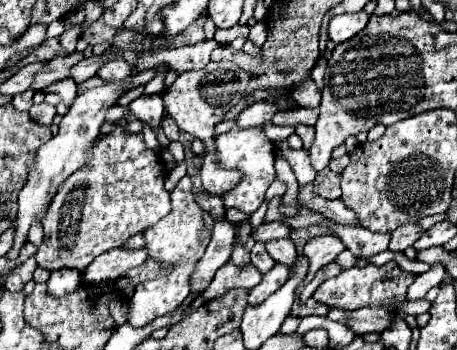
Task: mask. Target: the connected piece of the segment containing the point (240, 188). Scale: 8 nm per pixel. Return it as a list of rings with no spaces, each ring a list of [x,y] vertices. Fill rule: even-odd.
[[[248,127],[248,129],[230,129],[228,133],[218,135],[216,139],[216,163],[222,169],[234,169],[240,171],[242,177],[238,185],[230,191],[226,191],[222,197],[224,207],[230,209],[240,209],[244,213],[254,213],[262,203],[264,203],[264,193],[270,187],[270,183],[276,179],[274,173],[274,159],[276,159],[276,149],[274,145],[264,137],[260,127]]]

